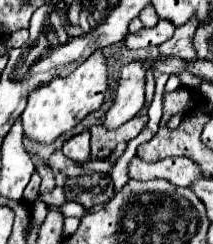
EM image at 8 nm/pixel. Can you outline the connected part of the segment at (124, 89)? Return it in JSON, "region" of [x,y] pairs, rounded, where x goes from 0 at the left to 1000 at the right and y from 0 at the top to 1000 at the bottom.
{"region":[[[624,246],[577,270],[549,393],[493,475],[493,525],[549,525],[606,500],[681,426],[681,328],[700,254]]]}

